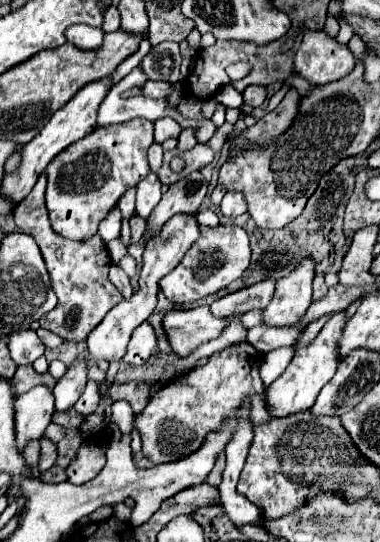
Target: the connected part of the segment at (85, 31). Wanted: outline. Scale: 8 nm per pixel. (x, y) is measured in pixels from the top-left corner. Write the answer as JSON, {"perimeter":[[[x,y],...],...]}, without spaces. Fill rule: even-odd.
{"perimeter":[[[73,24],[69,30],[65,30],[65,38],[67,42],[75,44],[81,50],[95,50],[99,48],[99,44],[103,42],[103,30],[101,28],[93,28],[87,24]]]}

